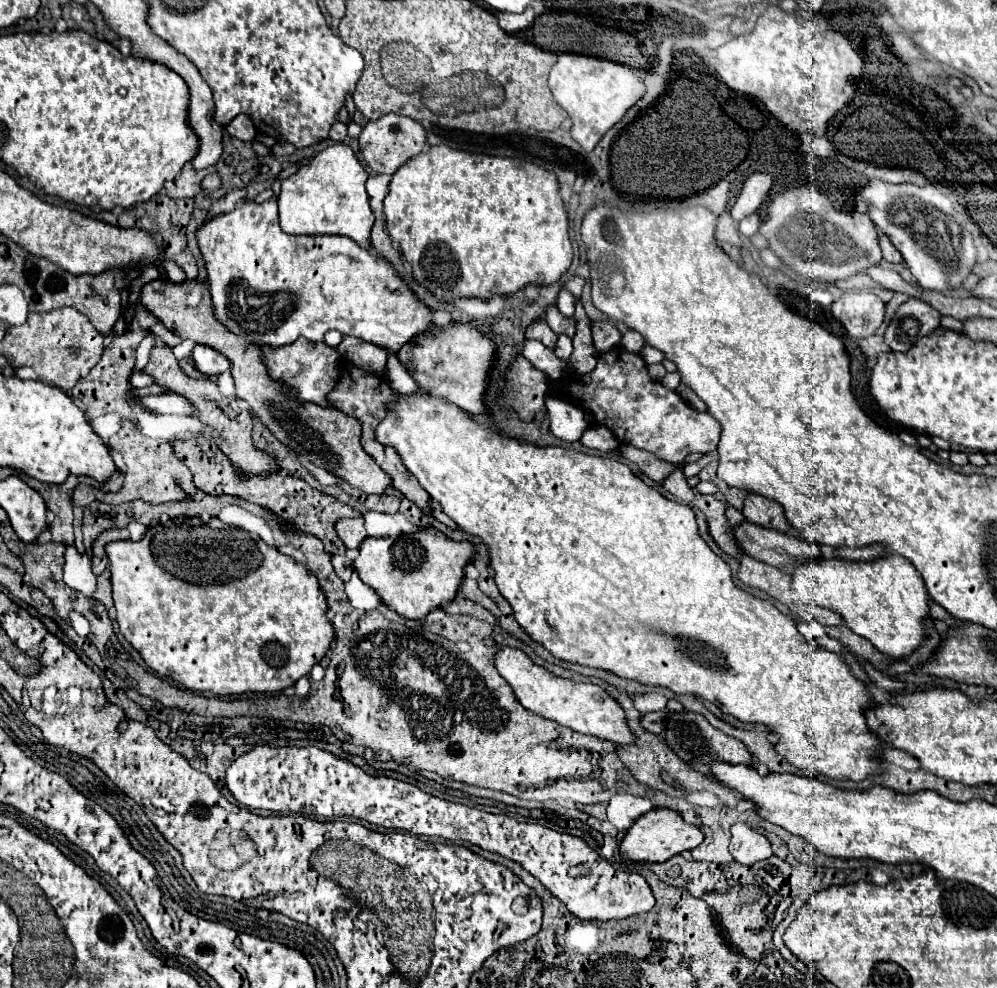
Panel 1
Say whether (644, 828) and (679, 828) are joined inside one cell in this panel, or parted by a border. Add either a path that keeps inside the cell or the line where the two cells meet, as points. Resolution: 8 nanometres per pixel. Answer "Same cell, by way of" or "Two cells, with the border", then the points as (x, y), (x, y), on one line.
Same cell, by way of (661, 832)

